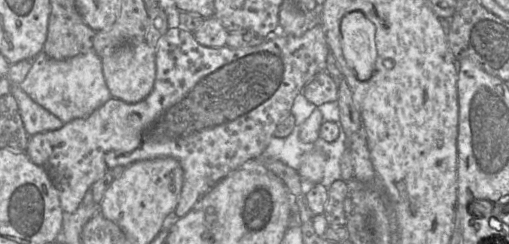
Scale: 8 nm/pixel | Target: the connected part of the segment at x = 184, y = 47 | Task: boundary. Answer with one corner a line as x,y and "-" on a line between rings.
315,24
300,36
293,36
278,32
268,38
265,38
265,40
259,45
241,48
232,48
226,45
222,47
203,46
196,41
193,32
179,26
175,28
168,28
167,32
157,43
155,50
156,77
153,89
146,98
137,103
126,103
120,99
112,97
86,118
72,120
65,123
58,130
42,132
30,136
25,153
34,164
42,167
48,174
53,185
58,191
60,205
63,212
75,212
82,204
85,193
88,190
91,190
93,183
102,178
107,171
114,169
117,166
126,168
130,164
137,161
159,157
172,157
180,163
183,170
183,186
178,199
177,207
175,209
175,215
178,218
184,217
202,198
202,196
213,188
219,181
241,168
241,166
246,162
256,159
263,154
272,137
274,137
277,125
282,120
292,115
291,108
296,96
302,92
303,87
316,74
325,70
326,57
328,55
328,46
321,24

